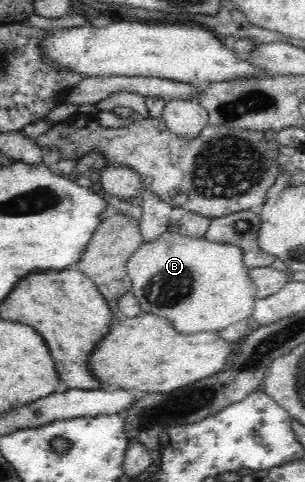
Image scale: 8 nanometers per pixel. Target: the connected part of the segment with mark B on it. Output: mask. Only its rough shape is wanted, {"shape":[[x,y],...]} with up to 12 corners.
{"shape":[[166,230],[128,259],[181,333],[252,317],[240,245]]}

